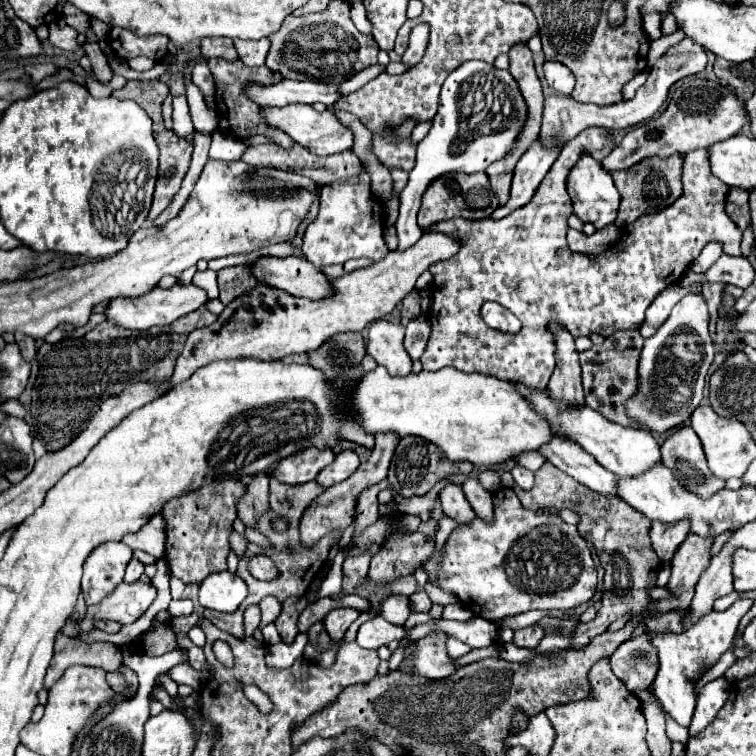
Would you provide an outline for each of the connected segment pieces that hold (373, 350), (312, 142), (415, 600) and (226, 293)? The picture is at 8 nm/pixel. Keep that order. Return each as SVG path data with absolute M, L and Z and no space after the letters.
M377 320L369 326L369 356L379 364L385 366L391 376L407 376L411 374L411 358L403 348L405 326L393 324L385 320Z
M289 104L289 106L283 106L283 108L263 108L263 118L271 124L271 126L277 126L281 128L283 132L287 132L297 144L305 146L307 150L311 150L313 154L317 156L329 156L329 154L339 154L339 152L345 152L345 150L351 150L353 148L353 132L339 122L339 118L331 112L331 110L325 110L325 112L317 112L313 106L309 104Z
M425 590L413 594L409 600L411 600L413 612L429 612L431 610L431 600L429 600L429 596L427 596Z
M235 266L235 268L223 268L219 270L219 290L221 296L219 300L223 304L229 304L231 300L235 300L235 296L239 294L247 294L251 292L251 288L255 288L259 282L257 278L251 274L251 266Z

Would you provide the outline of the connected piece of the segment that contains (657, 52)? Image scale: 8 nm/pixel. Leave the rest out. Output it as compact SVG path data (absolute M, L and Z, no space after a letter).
M678 28L671 36L663 36L663 38L659 38L657 42L653 40L653 42L649 44L647 66L653 66L653 62L655 62L671 44L675 44L675 42L679 42L679 40L683 40L683 38L685 38L685 36L683 36L683 30Z

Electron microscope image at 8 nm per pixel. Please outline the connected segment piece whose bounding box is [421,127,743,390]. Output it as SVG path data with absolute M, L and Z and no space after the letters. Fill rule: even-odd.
M598 127L587 128L587 134L579 134L577 138L565 144L563 152L551 166L549 174L539 184L535 196L523 208L515 210L513 214L501 220L453 218L427 228L427 230L445 230L447 234L461 236L463 248L451 260L433 264L429 268L429 272L433 274L433 284L431 284L433 306L429 312L429 322L433 332L425 354L421 356L423 370L435 372L439 368L453 366L461 372L491 374L501 380L521 382L523 386L533 390L545 390L555 366L555 338L553 332L549 330L551 322L557 322L559 326L567 328L575 338L589 334L611 336L617 330L629 330L629 328L637 330L645 320L645 310L649 308L649 304L667 286L679 284L679 280L685 276L691 262L701 254L705 244L721 242L725 254L743 256L739 248L741 230L725 212L729 188L711 174L707 150L693 150L683 157L683 196L675 200L669 208L657 214L645 214L633 224L627 224L623 228L623 238L613 246L609 246L603 254L591 256L591 260L587 254L571 252L565 240L567 218L573 212L571 196L567 194L567 176L573 164L577 164L579 156L591 154L595 160L603 160L603 156L607 156L613 148L615 148L615 140L607 130ZM485 300L495 300L501 302L501 306L509 308L521 320L523 324L521 330L517 334L491 336L491 328L485 326L479 314Z

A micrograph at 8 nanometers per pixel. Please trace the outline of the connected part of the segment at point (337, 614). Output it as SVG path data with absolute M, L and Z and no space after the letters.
M335 608L323 618L323 626L327 628L327 634L331 636L333 642L341 642L347 628L357 620L361 612L353 608Z

